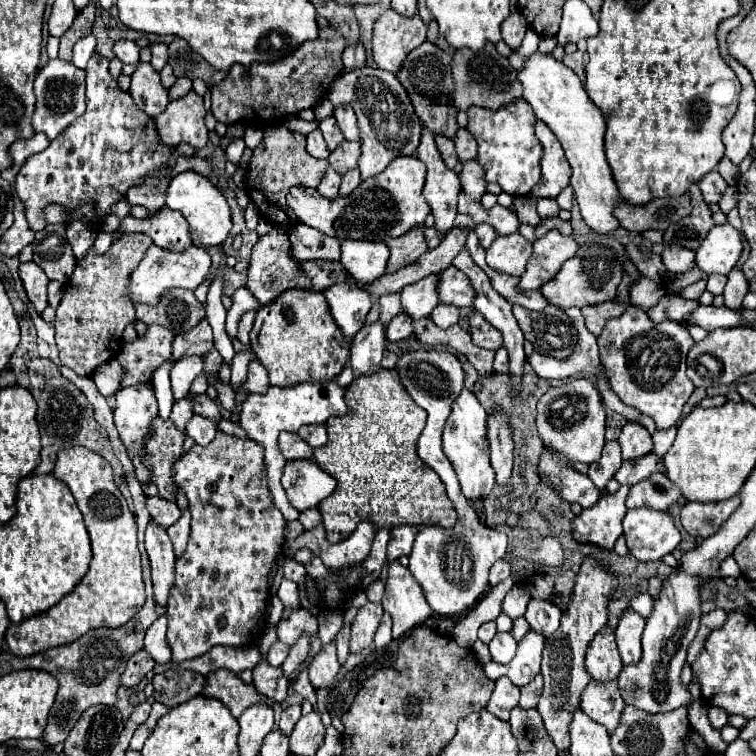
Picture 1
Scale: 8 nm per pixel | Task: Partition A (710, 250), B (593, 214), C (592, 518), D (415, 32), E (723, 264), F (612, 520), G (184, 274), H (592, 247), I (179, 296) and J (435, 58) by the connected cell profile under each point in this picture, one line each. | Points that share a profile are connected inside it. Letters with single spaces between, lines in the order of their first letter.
A E
B
C F
D
G
H
I
J

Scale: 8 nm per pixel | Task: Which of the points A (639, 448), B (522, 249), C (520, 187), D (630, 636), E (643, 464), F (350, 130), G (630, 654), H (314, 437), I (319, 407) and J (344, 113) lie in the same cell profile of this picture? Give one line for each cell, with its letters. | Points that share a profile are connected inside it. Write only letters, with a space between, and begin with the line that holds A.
A
B
C
D G
E
F J
H
I

